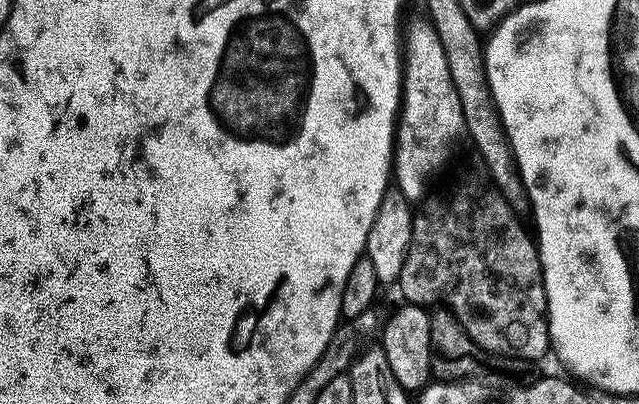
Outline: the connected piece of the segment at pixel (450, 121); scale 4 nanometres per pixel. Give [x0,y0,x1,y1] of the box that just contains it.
[393,18,467,201]

